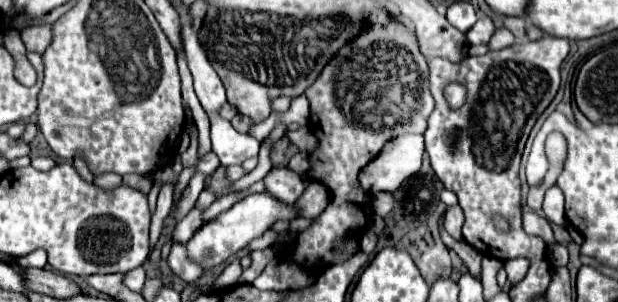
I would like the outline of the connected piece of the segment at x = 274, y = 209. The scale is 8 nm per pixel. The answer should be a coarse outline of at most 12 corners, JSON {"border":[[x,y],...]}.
{"border":[[270,193],[250,195],[204,223],[188,255],[220,265],[278,221],[300,217]]}

